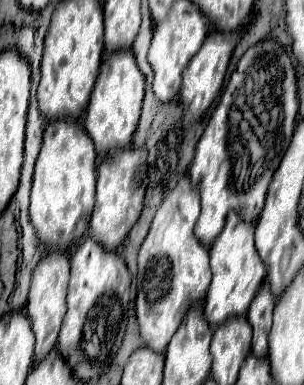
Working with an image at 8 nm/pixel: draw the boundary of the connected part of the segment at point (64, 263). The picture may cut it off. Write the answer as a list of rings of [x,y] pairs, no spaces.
[[[61,251],[49,253],[33,271],[31,279],[31,291],[29,291],[29,303],[27,303],[27,313],[37,337],[35,343],[35,361],[39,363],[41,359],[47,357],[47,353],[55,347],[57,335],[61,329],[61,321],[67,311],[67,285],[69,285],[69,255]]]

